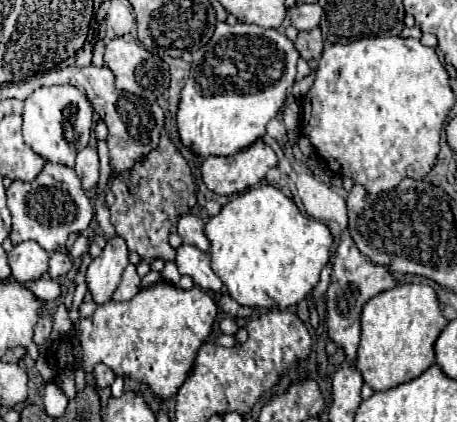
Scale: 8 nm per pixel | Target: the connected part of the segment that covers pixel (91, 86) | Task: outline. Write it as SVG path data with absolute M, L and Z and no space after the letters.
M97 66L57 68L55 76L57 76L55 84L70 84L77 90L81 90L87 96L87 100L91 102L93 110L107 124L107 128L109 128L109 134L107 134L109 166L115 176L129 172L135 166L135 162L141 162L147 154L157 150L159 136L165 126L165 112L159 106L155 106L155 116L153 116L153 112L151 112L153 108L145 98L139 98L129 92L119 92L113 84L115 78L107 66L103 66L103 68L97 68Z

